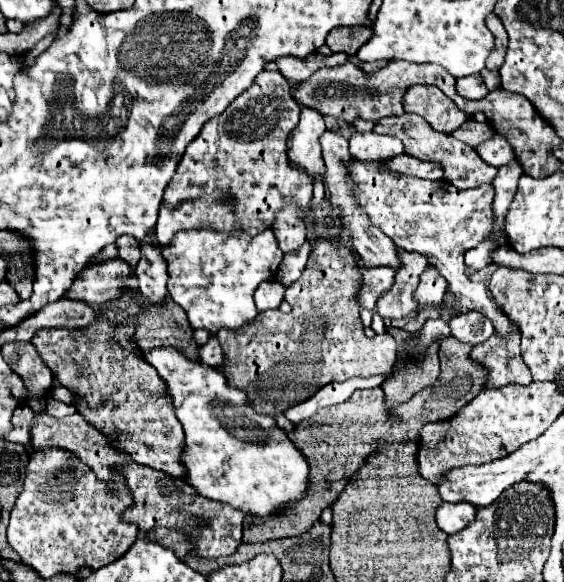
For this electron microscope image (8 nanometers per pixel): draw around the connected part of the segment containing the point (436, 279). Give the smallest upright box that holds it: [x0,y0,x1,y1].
[414,265,448,305]

